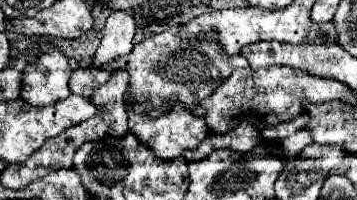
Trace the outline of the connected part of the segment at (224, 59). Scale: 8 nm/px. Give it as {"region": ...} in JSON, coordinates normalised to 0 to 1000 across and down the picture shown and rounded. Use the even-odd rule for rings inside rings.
{"region":[[[485,125],[468,155],[417,185],[412,205],[389,215],[373,235],[373,255],[361,275],[339,275],[328,285],[328,305],[305,315],[289,345],[216,345],[204,355],[204,385],[193,405],[193,435],[210,445],[216,475],[232,485],[255,485],[261,455],[300,405],[305,355],[317,345],[356,345],[367,365],[367,475],[395,505],[412,555],[423,535],[445,535],[445,505],[468,505],[468,495],[501,495],[507,515],[535,535],[541,575],[569,585],[569,545],[552,525],[557,495],[580,485],[585,465],[602,455],[608,425],[619,425],[658,345],[669,335],[692,335],[697,315],[686,305],[681,275],[641,275],[630,265],[630,245],[619,245],[613,205],[602,205],[602,165],[569,165],[563,185],[535,185],[535,195],[513,195],[501,185],[501,145],[507,125]]]}

